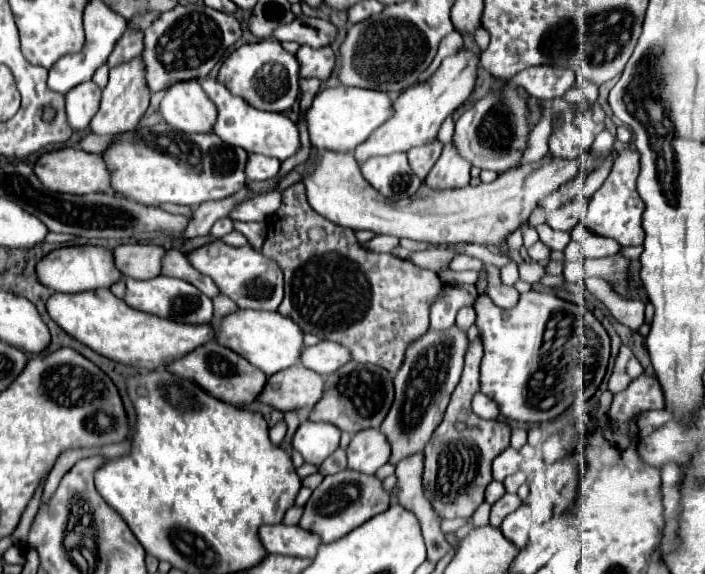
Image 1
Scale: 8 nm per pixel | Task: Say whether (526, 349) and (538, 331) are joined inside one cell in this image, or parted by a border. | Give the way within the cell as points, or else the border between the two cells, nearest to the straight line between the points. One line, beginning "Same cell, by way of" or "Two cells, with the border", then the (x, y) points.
Same cell, by way of (535, 340)

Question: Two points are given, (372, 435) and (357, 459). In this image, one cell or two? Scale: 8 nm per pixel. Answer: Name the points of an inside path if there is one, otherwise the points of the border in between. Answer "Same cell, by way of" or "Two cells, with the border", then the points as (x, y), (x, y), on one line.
Same cell, by way of (360, 446), (358, 459)

